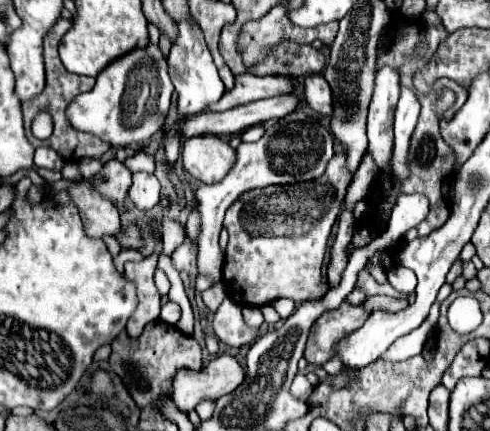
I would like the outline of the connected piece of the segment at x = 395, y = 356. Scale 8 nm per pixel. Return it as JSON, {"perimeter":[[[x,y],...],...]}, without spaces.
{"perimeter":[[[445,283],[440,288],[439,294],[431,306],[428,320],[420,328],[416,328],[414,332],[398,338],[380,358],[388,360],[388,362],[402,362],[402,360],[408,360],[408,358],[412,358],[416,354],[422,354],[424,342],[426,342],[426,334],[434,328],[434,324],[438,321],[440,304],[451,294],[452,290],[452,285]]]}

